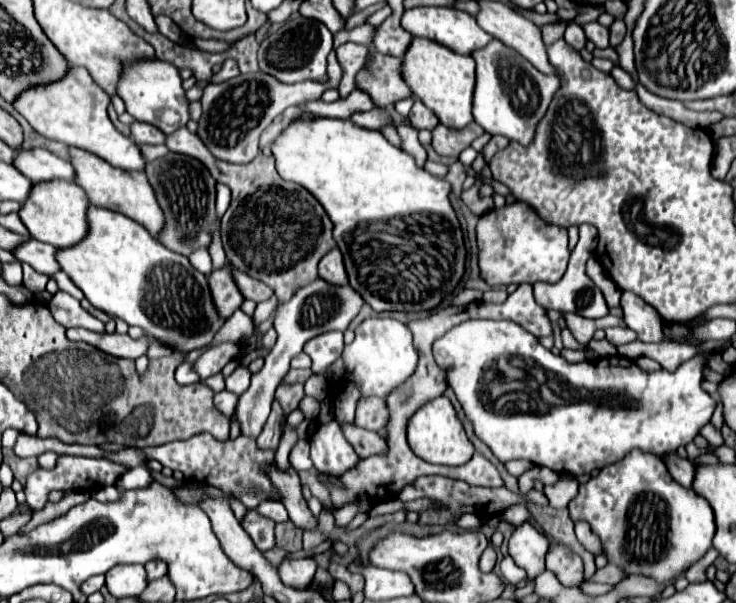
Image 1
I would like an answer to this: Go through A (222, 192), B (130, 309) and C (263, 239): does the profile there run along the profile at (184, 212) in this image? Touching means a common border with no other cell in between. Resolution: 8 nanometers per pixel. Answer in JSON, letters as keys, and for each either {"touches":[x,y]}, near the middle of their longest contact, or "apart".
{"A":{"touches":[215,201]},"B":{"touches":[170,249]},"C":{"touches":[198,161]}}

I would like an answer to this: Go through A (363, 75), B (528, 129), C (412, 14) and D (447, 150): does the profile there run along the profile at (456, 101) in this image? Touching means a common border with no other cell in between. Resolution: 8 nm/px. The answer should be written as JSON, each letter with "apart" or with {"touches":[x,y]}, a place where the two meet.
{"A":{"touches":[403,79]},"B":{"touches":[474,86]},"C":{"touches":[443,44]},"D":{"touches":[455,128]}}

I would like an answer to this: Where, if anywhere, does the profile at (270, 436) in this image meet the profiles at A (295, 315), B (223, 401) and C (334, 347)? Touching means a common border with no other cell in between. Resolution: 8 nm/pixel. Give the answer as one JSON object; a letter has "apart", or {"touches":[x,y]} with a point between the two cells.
{"A":{"touches":[266,419]},"B":"apart","C":"apart"}

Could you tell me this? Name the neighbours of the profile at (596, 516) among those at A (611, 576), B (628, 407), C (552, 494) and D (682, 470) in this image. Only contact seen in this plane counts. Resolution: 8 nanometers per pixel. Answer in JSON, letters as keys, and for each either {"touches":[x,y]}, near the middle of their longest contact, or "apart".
{"A":{"touches":[619,565]},"B":{"touches":[627,453]},"C":{"touches":[574,496]},"D":{"touches":[672,478]}}

